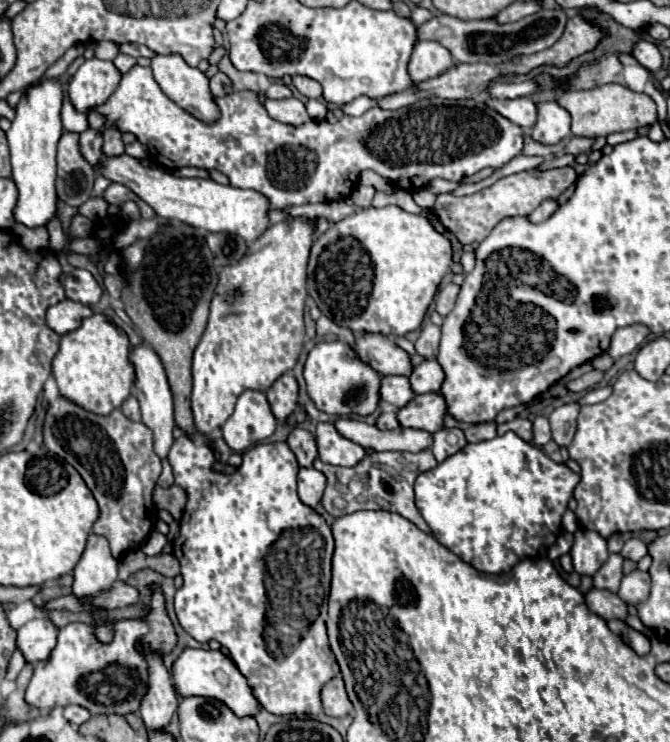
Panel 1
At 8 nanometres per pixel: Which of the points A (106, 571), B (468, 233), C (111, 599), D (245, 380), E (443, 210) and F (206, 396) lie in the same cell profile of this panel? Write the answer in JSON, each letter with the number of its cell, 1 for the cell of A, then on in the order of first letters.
{"A":1,"B":2,"C":3,"D":4,"E":2,"F":4}

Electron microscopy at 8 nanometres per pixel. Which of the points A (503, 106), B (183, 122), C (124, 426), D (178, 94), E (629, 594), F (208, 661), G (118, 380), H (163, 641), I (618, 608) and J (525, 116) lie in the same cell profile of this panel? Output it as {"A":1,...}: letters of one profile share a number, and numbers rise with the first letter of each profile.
{"A":1,"B":2,"C":3,"D":4,"E":5,"F":6,"G":7,"H":8,"I":9,"J":1}

